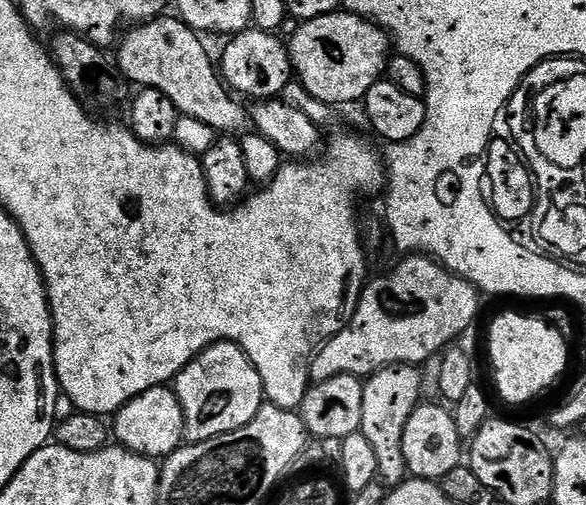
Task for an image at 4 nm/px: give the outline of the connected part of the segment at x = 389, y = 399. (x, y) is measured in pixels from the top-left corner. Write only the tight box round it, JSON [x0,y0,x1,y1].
[360,366,424,488]

